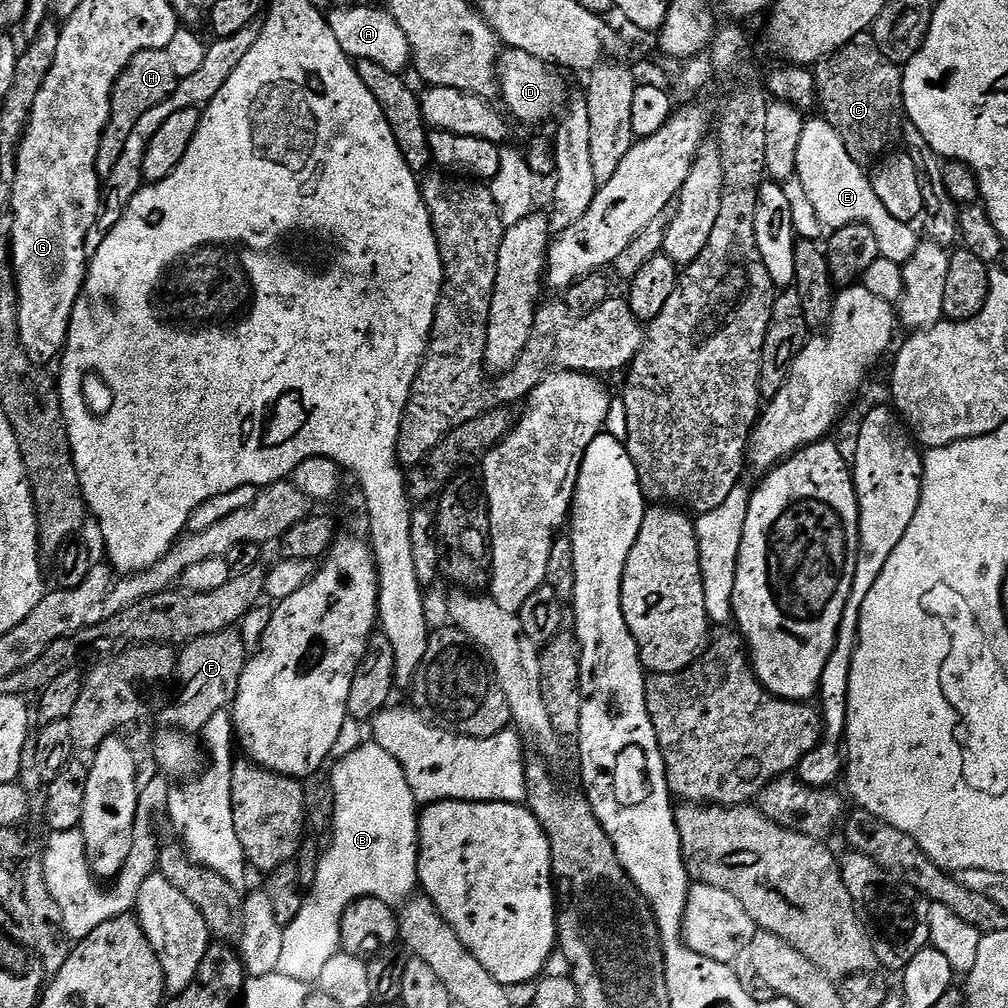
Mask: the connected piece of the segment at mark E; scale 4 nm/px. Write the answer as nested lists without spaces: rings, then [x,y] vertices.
[[[823,118],[809,119],[802,130],[802,139],[798,142],[796,155],[795,179],[802,182],[806,195],[810,198],[810,206],[818,210],[818,218],[825,229],[835,230],[851,224],[865,224],[874,230],[874,238],[880,243],[880,256],[890,258],[890,262],[903,265],[914,258],[914,250],[918,250],[922,236],[913,225],[906,220],[899,220],[882,206],[878,194],[874,194],[874,186],[869,173],[850,154],[846,154],[846,146],[842,146],[842,138],[838,138],[838,130],[830,126]]]

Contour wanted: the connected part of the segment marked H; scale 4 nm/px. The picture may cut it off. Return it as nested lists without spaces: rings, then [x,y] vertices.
[[[147,48],[146,51],[139,52],[128,63],[126,70],[112,88],[112,113],[108,119],[106,130],[102,134],[102,142],[98,146],[96,168],[100,171],[101,177],[108,176],[110,170],[114,170],[114,165],[118,162],[118,157],[122,155],[122,149],[126,146],[130,130],[134,130],[138,118],[142,118],[142,114],[146,114],[146,110],[154,110],[154,106],[158,106],[158,102],[166,102],[166,98],[170,98],[170,94],[174,94],[177,83],[172,63],[163,48]]]

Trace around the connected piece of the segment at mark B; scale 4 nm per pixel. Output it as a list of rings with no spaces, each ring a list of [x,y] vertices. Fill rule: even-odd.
[[[365,742],[358,746],[358,750],[354,750],[354,754],[346,754],[346,758],[335,761],[331,768],[332,842],[316,868],[312,889],[307,889],[298,918],[284,925],[282,959],[278,962],[278,970],[286,974],[286,978],[298,978],[309,982],[319,981],[326,962],[330,962],[330,958],[334,958],[334,954],[341,951],[342,914],[346,914],[351,904],[361,896],[373,896],[387,904],[400,906],[412,899],[420,882],[418,801],[412,793],[412,787],[406,780],[406,774],[398,758],[394,758],[394,754],[386,754],[386,750],[382,750],[382,746],[374,742]]]

